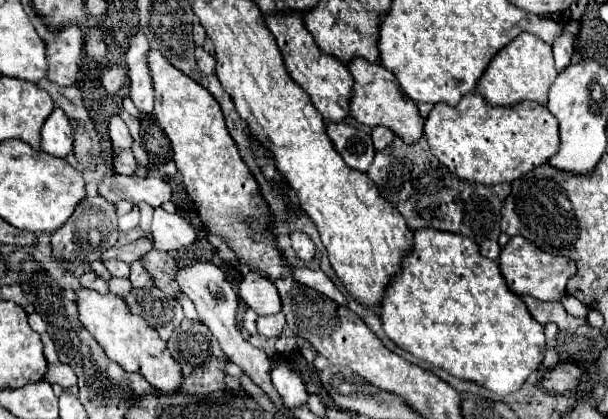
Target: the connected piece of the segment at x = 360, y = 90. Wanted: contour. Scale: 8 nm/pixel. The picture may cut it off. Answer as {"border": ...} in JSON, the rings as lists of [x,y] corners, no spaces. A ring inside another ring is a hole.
{"border":[[[353,58],[349,62],[349,72],[353,74],[353,82],[355,82],[351,88],[349,112],[359,124],[387,126],[405,142],[415,142],[423,134],[423,118],[419,116],[417,104],[413,100],[403,100],[403,92],[397,78],[385,66],[381,66],[381,62]]]}

